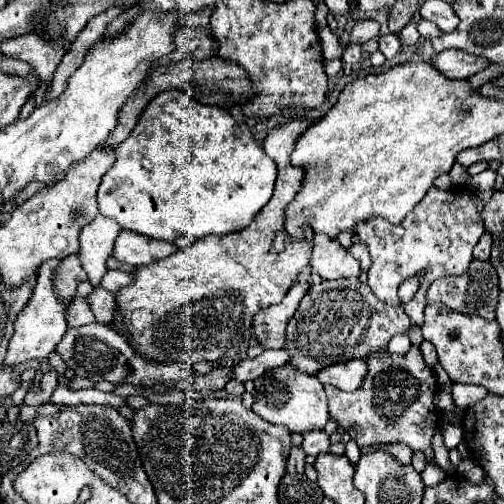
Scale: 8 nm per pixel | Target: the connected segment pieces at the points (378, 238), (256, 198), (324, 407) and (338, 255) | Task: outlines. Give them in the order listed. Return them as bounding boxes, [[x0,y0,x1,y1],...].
[[354,185,486,325],[98,89,276,244],[252,367,328,433],[310,235,360,279]]

